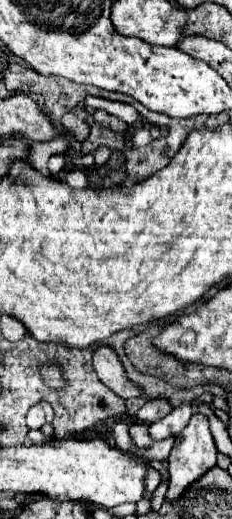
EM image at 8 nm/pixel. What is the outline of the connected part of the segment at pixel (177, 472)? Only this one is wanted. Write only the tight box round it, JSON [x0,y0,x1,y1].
[166,413,216,501]

